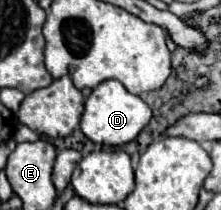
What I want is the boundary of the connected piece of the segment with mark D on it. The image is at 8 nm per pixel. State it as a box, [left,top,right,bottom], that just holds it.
[81,80,151,148]

